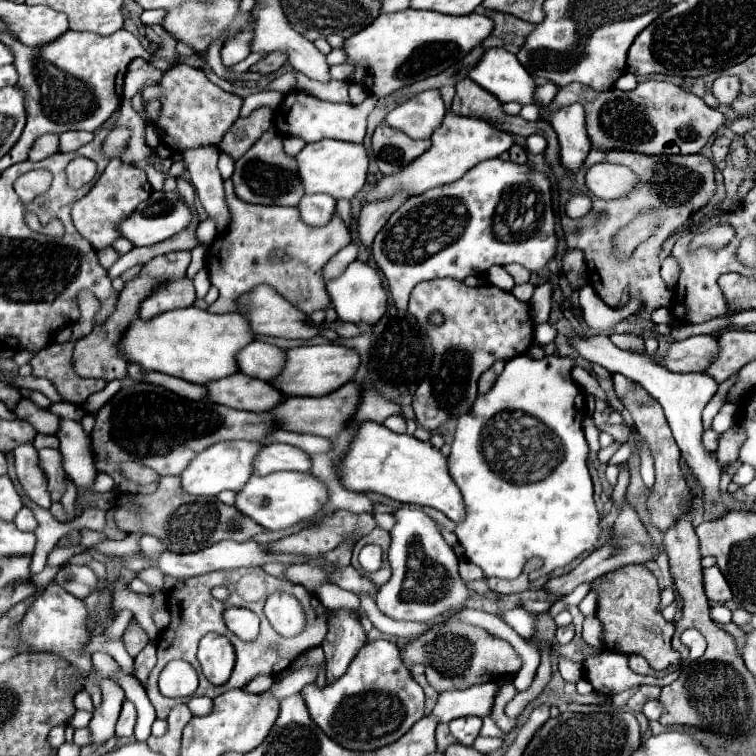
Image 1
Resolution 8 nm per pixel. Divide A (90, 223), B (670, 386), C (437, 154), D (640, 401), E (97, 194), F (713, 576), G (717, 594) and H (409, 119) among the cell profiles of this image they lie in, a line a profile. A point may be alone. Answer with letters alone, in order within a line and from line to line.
A E
B
C
D
F G
H

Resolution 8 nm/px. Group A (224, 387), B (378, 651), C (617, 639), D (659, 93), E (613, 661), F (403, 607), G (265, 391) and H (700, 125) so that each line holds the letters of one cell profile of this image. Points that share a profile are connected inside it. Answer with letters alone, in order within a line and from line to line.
A G
B
C
D H
E
F

